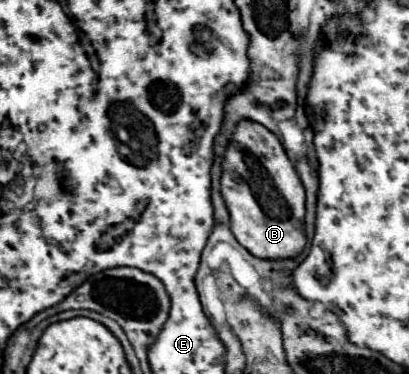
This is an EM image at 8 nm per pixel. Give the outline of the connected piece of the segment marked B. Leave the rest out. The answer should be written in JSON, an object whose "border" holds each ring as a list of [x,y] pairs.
{"border":[[[240,120],[226,146],[220,174],[220,192],[230,212],[236,240],[258,258],[294,258],[306,244],[304,186],[282,142],[266,126]]]}

